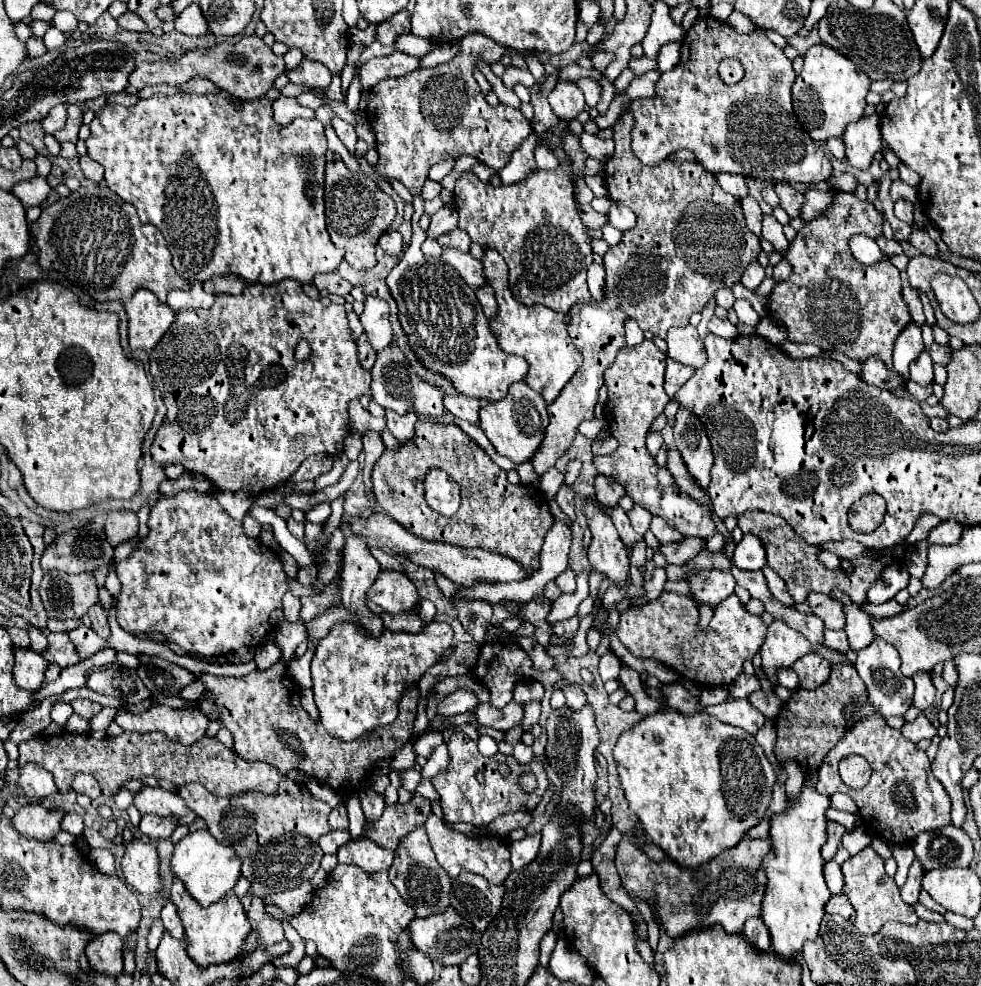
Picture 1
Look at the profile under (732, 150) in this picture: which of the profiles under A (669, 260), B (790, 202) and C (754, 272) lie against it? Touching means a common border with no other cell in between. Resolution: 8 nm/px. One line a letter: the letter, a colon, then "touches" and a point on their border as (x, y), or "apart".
A: touches (631, 147)
B: touches (782, 181)
C: apart

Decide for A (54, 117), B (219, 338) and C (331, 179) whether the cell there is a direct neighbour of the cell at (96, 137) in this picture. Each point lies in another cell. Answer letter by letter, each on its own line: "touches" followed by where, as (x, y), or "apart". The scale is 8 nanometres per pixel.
A: apart
B: touches (276, 282)
C: touches (324, 209)

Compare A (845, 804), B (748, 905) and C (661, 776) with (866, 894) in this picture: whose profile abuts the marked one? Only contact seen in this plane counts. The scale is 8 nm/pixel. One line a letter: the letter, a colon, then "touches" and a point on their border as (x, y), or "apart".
A: apart
B: apart
C: apart

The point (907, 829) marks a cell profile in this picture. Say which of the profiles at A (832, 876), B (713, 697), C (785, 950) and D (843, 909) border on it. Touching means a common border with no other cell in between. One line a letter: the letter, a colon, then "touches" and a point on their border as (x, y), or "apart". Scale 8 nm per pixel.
A: apart
B: apart
C: touches (817, 789)
D: apart

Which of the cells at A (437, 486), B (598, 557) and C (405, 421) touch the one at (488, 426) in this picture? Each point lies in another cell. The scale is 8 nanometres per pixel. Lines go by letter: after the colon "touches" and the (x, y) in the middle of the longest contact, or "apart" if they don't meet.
A: apart
B: apart
C: apart

